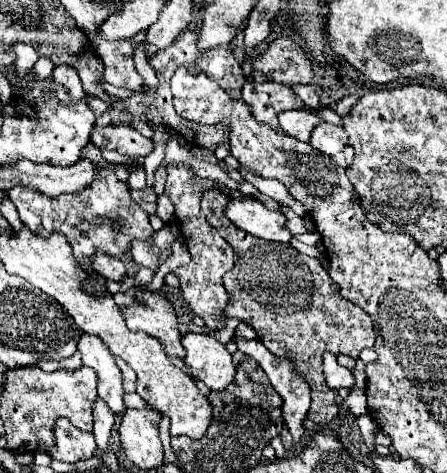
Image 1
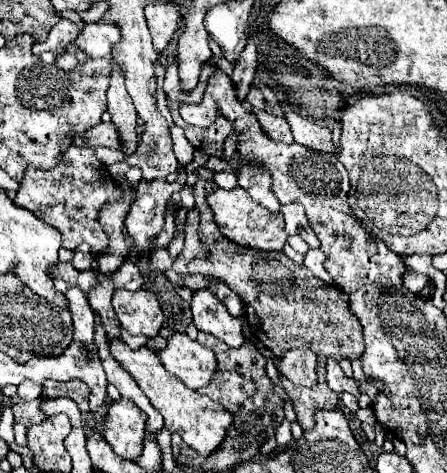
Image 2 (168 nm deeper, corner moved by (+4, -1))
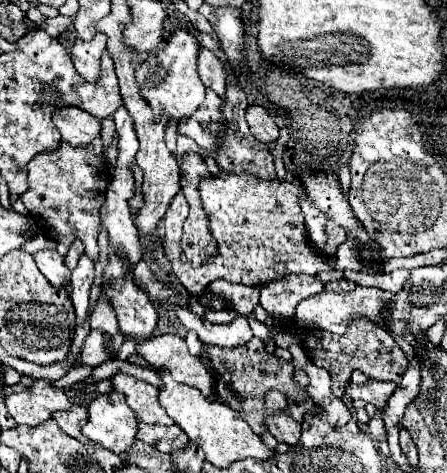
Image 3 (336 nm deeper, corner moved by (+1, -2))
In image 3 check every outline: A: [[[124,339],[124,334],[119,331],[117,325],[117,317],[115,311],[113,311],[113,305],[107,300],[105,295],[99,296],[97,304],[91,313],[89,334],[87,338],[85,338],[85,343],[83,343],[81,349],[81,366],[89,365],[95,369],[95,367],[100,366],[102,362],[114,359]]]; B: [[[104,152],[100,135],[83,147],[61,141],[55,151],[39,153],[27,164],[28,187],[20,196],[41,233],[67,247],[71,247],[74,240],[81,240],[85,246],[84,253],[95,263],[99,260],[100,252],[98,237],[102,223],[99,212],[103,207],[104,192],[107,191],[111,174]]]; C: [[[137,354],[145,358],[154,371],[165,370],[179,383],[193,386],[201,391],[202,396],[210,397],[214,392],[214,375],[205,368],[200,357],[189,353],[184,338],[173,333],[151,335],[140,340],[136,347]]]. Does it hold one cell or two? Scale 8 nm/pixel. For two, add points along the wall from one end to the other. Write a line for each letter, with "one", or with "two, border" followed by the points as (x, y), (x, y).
A: one
B: one
C: one

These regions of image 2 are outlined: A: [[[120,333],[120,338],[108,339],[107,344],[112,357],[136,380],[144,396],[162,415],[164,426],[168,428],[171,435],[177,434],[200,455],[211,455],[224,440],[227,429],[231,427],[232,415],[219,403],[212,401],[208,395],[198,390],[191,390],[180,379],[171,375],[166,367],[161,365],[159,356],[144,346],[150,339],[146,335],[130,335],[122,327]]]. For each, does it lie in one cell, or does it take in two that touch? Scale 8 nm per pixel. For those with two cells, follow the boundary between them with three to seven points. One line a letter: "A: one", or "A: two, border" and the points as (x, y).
A: two, border (120, 338), (132, 348), (143, 346)

